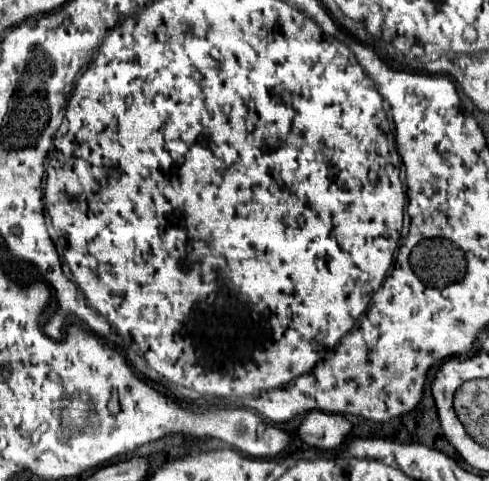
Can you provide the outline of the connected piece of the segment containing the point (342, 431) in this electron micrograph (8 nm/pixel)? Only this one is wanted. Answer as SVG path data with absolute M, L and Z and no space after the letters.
M308 413L298 429L302 441L318 449L338 449L352 431L352 423L338 413Z

